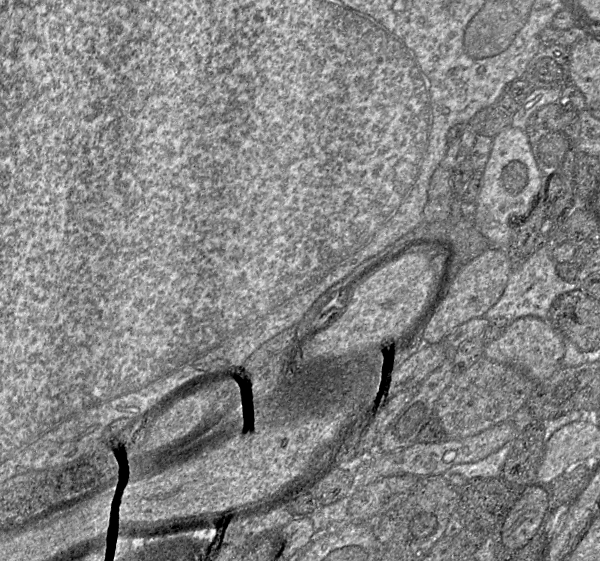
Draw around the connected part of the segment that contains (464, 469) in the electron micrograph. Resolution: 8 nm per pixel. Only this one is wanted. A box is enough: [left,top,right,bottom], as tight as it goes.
[447,439,515,479]

